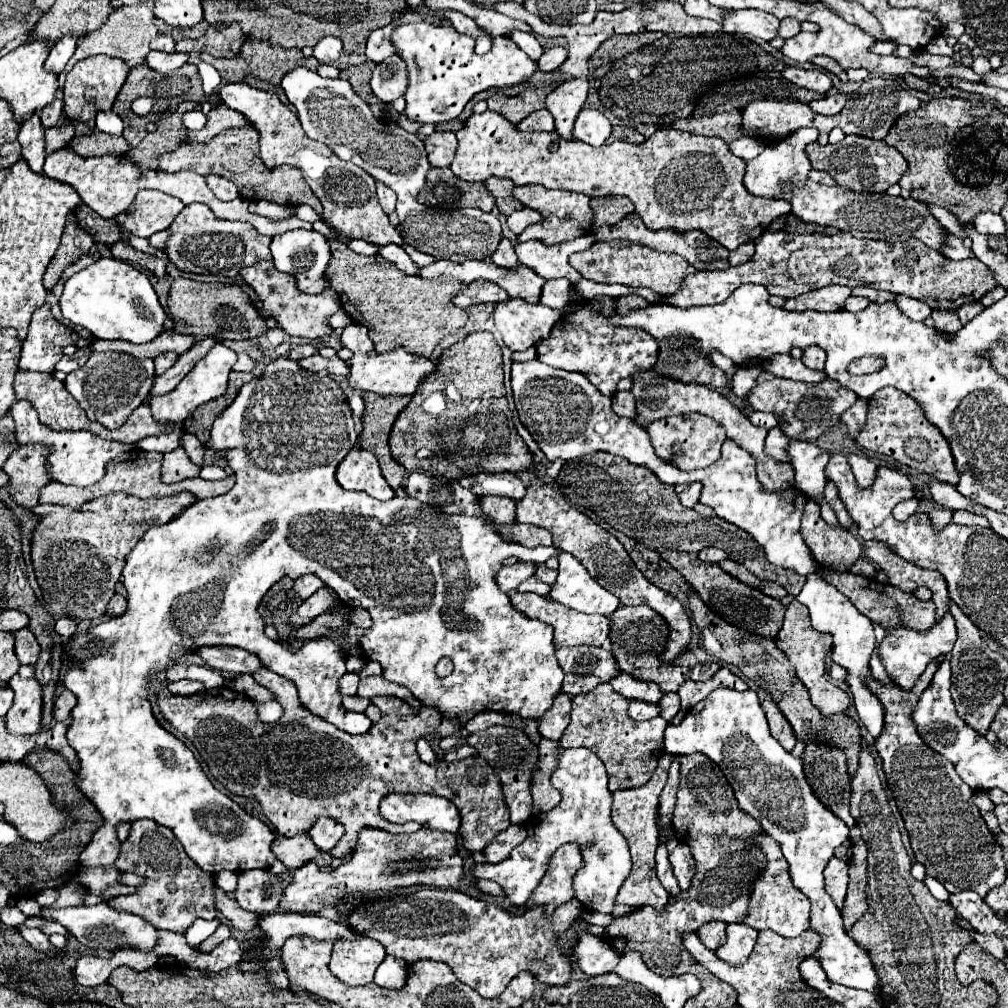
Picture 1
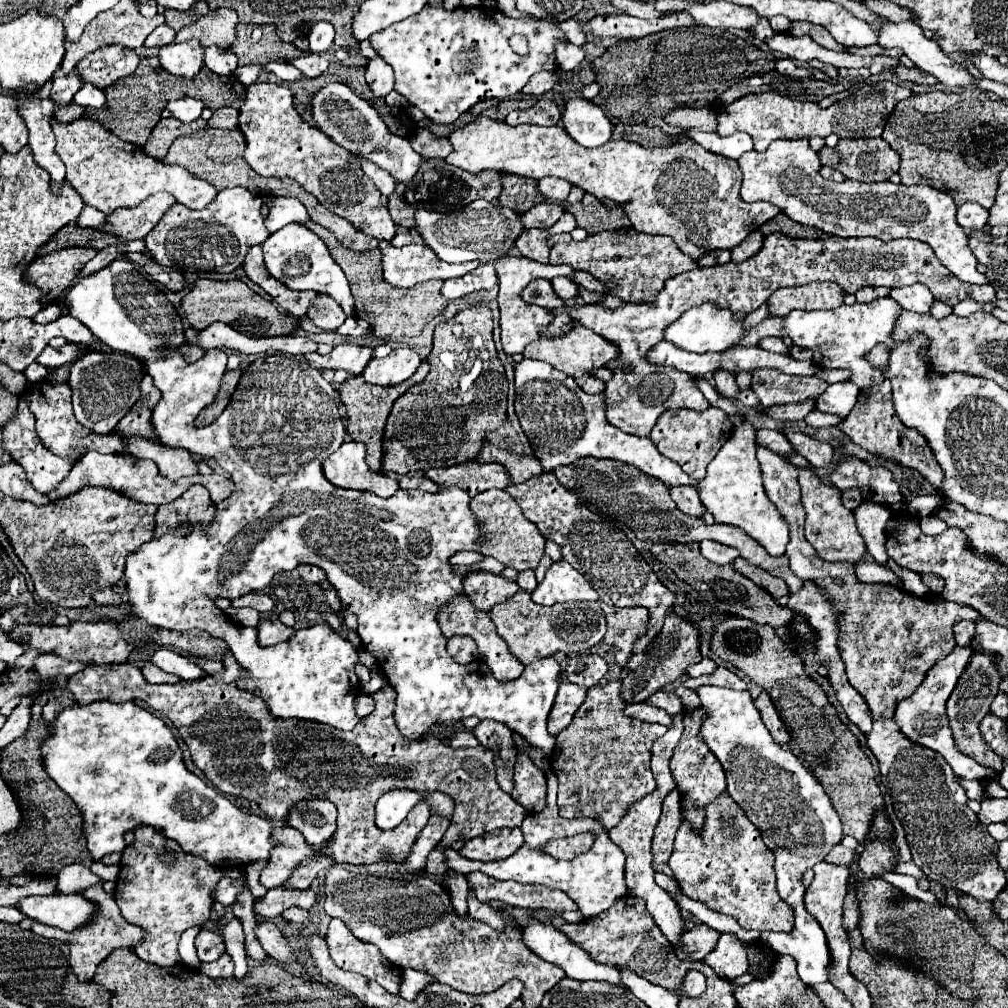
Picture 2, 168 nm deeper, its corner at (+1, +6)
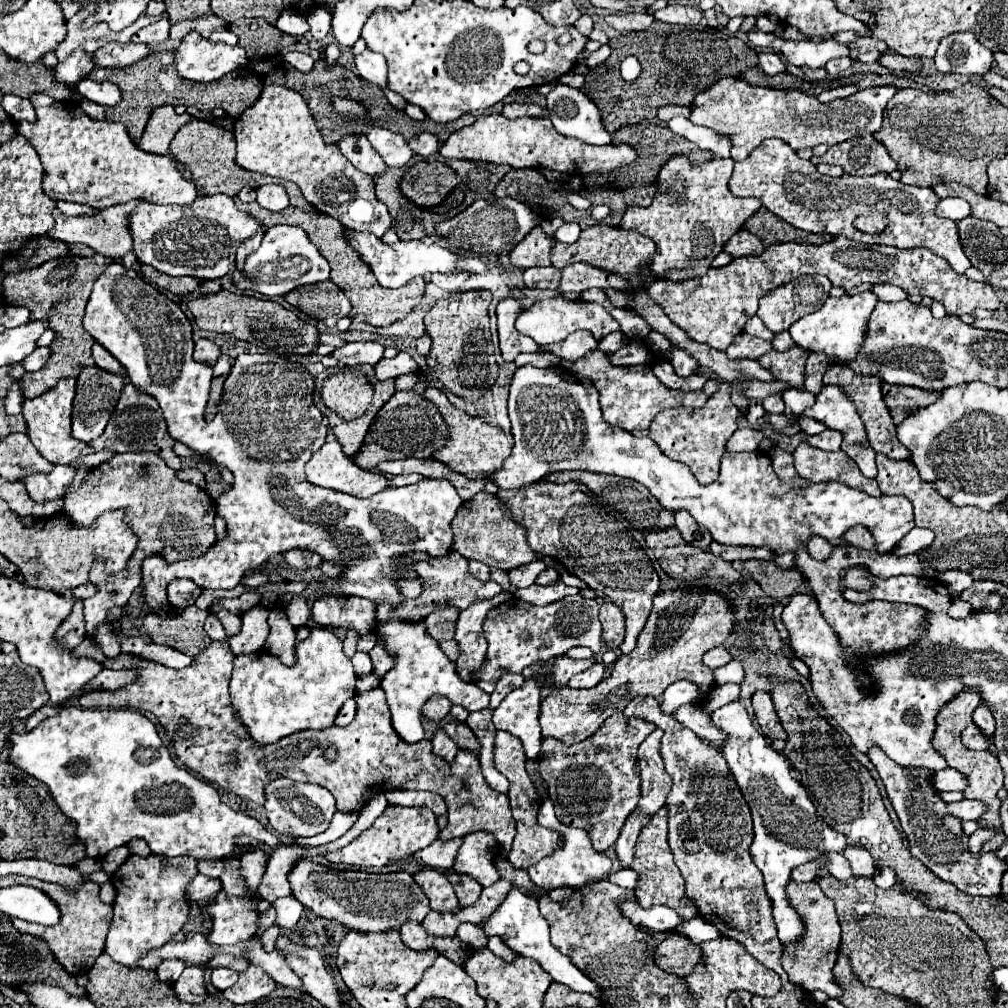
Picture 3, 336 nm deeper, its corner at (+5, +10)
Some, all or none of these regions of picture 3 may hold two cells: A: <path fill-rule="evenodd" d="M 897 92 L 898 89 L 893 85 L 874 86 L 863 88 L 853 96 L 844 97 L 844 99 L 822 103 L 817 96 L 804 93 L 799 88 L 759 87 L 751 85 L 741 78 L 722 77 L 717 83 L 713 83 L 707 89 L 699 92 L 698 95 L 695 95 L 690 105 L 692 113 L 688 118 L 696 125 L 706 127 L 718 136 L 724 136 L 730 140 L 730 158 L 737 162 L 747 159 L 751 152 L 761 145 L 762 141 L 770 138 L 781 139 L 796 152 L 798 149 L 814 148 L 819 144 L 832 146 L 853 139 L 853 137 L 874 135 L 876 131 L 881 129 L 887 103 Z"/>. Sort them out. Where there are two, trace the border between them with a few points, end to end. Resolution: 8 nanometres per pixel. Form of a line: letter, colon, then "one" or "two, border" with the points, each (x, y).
A: one

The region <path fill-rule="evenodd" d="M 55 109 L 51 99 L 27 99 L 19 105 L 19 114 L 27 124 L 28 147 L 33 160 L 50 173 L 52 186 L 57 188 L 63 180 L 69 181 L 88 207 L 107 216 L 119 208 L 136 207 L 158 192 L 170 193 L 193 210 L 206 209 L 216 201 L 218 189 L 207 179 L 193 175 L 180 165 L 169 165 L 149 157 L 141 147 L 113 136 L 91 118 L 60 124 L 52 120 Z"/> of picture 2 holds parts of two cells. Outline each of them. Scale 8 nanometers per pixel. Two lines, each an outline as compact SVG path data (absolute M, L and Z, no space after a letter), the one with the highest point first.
M27 99L19 105L19 114L27 124L28 147L31 149L33 160L50 173L52 186L57 188L66 180L66 168L54 152L56 137L51 121L55 109L51 99Z
M81 118L71 121L69 124L60 124L58 121L52 120L51 127L56 137L54 152L65 165L66 180L81 195L85 205L98 209L105 216L119 208L136 207L146 197L158 192L170 193L179 203L193 210L206 209L216 201L218 189L212 182L193 175L180 165L169 165L162 160L149 157L141 147L113 136L113 133L105 130L98 121L91 118Z

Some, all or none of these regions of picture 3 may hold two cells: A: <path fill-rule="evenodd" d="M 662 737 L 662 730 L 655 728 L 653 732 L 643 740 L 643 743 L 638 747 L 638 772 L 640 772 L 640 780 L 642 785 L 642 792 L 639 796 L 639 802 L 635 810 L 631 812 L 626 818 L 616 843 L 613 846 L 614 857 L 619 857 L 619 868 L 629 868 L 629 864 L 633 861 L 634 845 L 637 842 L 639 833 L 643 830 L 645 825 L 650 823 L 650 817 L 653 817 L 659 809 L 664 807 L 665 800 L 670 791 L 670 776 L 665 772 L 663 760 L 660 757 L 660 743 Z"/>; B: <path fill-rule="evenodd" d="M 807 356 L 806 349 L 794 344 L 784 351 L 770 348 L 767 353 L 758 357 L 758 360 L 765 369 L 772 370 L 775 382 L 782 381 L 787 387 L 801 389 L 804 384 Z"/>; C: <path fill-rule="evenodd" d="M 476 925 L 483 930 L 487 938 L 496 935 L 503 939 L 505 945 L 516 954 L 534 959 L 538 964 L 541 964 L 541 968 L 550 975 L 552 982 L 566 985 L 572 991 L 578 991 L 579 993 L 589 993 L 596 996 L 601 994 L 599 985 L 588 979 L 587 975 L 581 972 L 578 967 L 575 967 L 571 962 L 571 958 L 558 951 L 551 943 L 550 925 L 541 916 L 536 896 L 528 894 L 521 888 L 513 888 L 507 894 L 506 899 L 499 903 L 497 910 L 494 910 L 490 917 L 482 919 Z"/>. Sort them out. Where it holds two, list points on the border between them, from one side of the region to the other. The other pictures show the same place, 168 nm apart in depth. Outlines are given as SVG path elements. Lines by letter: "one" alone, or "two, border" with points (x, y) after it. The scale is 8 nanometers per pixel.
A: one
B: one
C: one

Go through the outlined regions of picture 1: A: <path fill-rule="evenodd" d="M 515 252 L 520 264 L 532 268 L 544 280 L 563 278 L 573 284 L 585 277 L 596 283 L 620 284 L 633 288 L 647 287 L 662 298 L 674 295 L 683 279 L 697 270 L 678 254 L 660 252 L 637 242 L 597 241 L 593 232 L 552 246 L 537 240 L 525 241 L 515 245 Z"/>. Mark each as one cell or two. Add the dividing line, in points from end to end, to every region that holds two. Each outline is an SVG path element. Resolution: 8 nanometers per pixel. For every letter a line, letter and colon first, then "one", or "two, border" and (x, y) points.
A: two, border (596, 241), (586, 249), (573, 252), (567, 259), (582, 276)

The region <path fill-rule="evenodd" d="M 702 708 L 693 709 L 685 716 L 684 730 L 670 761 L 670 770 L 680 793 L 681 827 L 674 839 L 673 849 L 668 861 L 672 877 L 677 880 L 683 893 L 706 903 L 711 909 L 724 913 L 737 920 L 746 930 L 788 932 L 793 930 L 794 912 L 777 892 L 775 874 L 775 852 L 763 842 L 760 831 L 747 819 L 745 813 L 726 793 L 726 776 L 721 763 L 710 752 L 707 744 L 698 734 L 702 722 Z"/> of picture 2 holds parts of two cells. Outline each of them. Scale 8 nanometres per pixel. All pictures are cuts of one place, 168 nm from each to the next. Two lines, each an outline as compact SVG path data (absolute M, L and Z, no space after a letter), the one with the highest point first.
M702 708L693 709L685 716L684 730L670 761L670 770L680 793L682 818L697 835L701 835L706 821L706 810L713 801L727 791L726 776L721 763L710 752L707 744L698 734L702 722Z
M726 792L708 806L701 835L697 835L691 825L681 818L681 827L675 836L668 861L672 877L677 880L683 893L690 899L706 903L711 909L733 917L742 929L768 933L788 932L793 930L794 912L777 892L774 863L775 852L763 842L760 831L747 819L743 809Z

